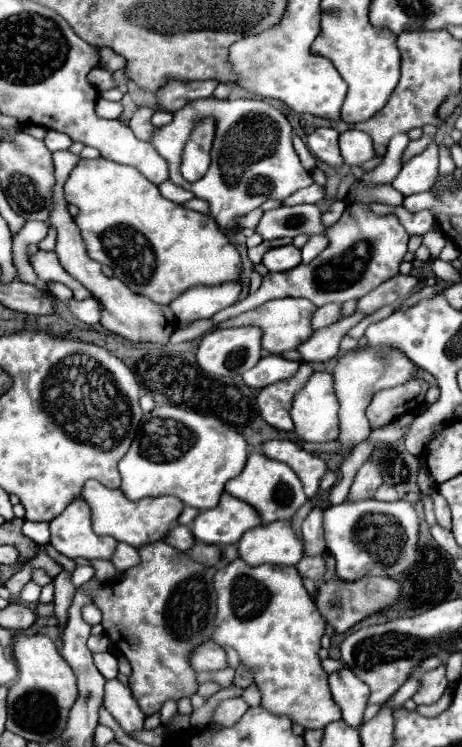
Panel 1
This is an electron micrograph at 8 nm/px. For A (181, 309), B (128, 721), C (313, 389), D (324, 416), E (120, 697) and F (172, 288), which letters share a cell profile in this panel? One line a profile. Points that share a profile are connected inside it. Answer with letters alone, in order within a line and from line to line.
A
B E
C D
F

